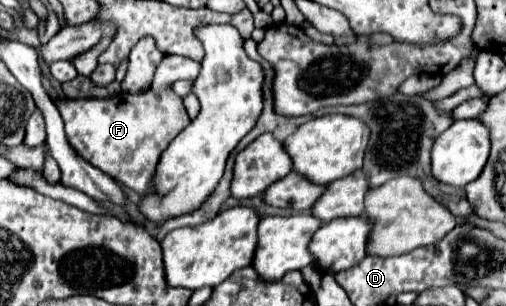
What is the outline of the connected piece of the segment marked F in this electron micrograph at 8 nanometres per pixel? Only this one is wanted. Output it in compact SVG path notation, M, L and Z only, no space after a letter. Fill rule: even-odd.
M170 54L160 62L150 90L140 94L118 94L112 98L60 100L46 76L42 78L42 84L60 110L68 142L74 146L74 150L108 176L120 180L134 192L144 194L150 188L150 180L160 154L190 122L186 108L182 106L182 98L172 94L170 84L181 79L196 80L200 68L201 63L192 58Z

